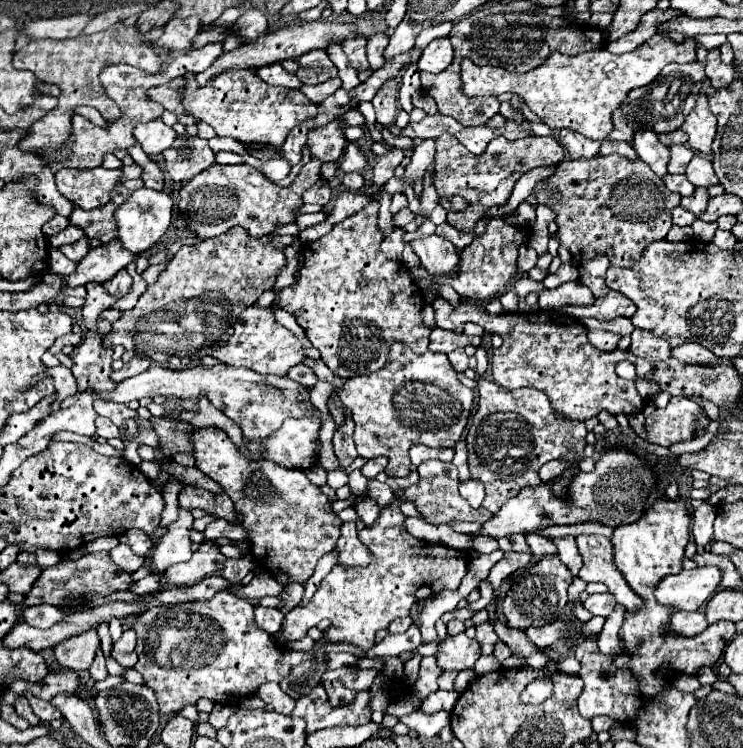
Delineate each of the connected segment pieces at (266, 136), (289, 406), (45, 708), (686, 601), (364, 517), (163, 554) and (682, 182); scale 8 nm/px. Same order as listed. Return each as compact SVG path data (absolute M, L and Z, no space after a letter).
M227 71L221 73L219 77L211 79L205 87L199 87L193 75L185 77L187 89L183 91L183 107L189 115L193 115L197 121L203 121L215 129L219 137L233 137L245 145L273 145L281 147L283 141L287 139L289 131L307 119L313 119L317 115L317 105L311 103L301 91L297 89L285 89L285 87L273 87L261 81L255 71Z
M153 363L147 373L135 375L123 383L119 383L113 391L103 391L97 393L99 399L103 401L113 401L113 403L131 403L139 401L143 397L155 397L155 395L165 395L165 397L199 397L201 391L207 393L207 399L221 411L225 413L231 421L235 421L243 437L247 441L263 441L263 437L269 437L287 417L301 417L307 413L307 405L299 405L295 397L299 395L299 389L303 389L299 383L295 383L289 377L269 377L269 375L259 375L251 369L227 369L223 365L213 365L213 367L193 367L193 369L167 369L159 363Z
M27 693L25 697L29 699L33 713L35 713L43 723L49 723L49 721L53 721L53 719L59 719L59 717L61 717L61 715L59 715L59 711L57 711L55 707L51 707L47 701L39 701L37 697L31 697L29 693Z
M695 567L691 571L681 571L679 575L669 575L657 585L657 601L671 605L675 611L699 611L711 595L719 589L721 571L717 567Z
M363 497L357 505L355 505L355 511L359 515L359 519L365 523L365 525L371 525L375 521L375 517L379 515L379 505L375 505L375 501L371 501L369 497Z
M179 509L179 517L171 525L167 525L167 533L153 547L151 567L157 569L157 573L163 573L167 567L175 563L191 559L191 539L189 539L191 527L193 515L185 509Z
M667 173L667 177L663 177L663 183L665 183L665 187L669 189L669 191L673 191L673 193L679 193L679 195L691 195L693 191L695 191L695 187L683 177L683 175L669 175Z

